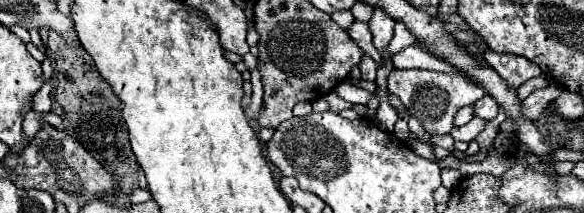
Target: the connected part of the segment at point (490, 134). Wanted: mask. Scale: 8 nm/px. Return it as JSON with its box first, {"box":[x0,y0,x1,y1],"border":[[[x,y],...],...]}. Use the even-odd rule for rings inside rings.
{"box":[476,107,506,150],"border":[[[499,107],[498,115],[493,121],[487,123],[487,127],[476,137],[479,147],[490,150],[494,147],[494,141],[498,134],[499,125],[506,119],[505,112],[502,107]]]}

